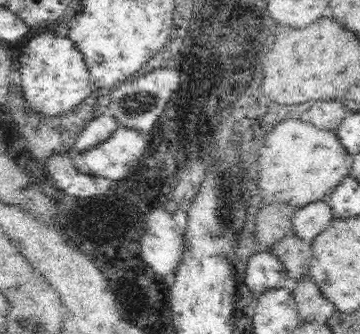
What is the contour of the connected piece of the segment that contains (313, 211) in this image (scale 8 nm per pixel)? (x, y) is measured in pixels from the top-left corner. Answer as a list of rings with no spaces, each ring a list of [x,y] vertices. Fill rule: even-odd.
[[[324,199],[298,209],[292,215],[291,229],[297,238],[313,243],[315,237],[321,234],[333,219],[329,203]]]

